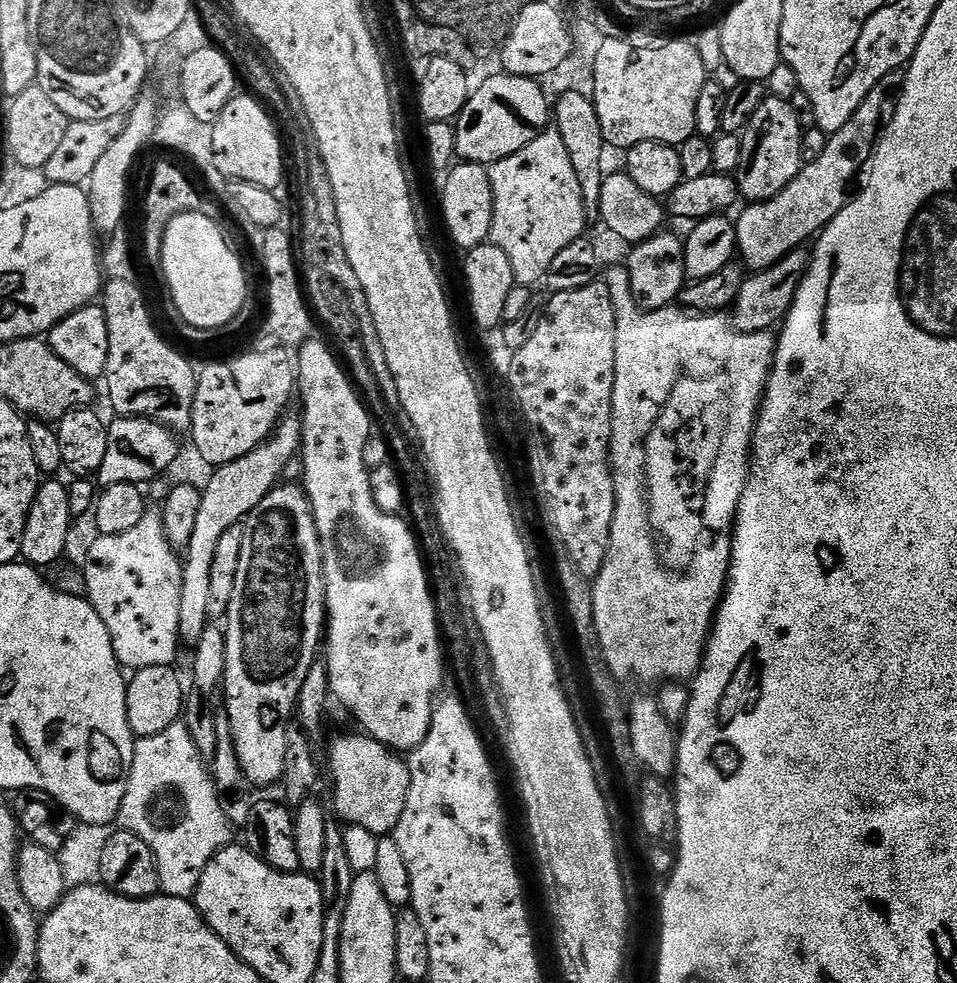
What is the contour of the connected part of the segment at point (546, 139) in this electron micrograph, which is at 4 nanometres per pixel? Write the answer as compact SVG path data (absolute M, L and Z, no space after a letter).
M557 130L541 132L534 142L518 150L518 154L510 154L510 158L491 165L488 168L488 177L494 194L491 243L500 247L506 258L510 258L517 285L535 286L538 282L540 284L550 270L554 258L557 258L566 246L585 235L586 215L582 188L578 184L574 165L570 162L570 152L566 150L562 134Z

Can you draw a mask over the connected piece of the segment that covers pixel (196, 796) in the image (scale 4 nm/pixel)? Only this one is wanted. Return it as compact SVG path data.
M177 722L170 725L166 730L162 730L162 734L141 736L137 739L136 745L134 746L134 762L130 766L128 793L126 794L126 798L122 798L118 824L123 831L133 832L138 838L142 838L142 842L146 842L146 846L150 846L150 850L156 859L158 874L160 875L160 892L165 896L182 896L185 898L195 897L196 887L202 878L202 874L206 870L206 866L218 853L221 852L222 849L229 847L229 845L233 843L232 832L234 832L234 828L233 825L229 823L226 814L223 813L209 765L201 759L199 748L195 745L195 740L191 736L191 731L184 722Z

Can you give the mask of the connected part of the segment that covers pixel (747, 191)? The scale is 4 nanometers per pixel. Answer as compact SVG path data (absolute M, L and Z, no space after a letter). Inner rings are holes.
M776 96L765 97L749 124L753 138L741 153L736 181L739 193L750 202L763 202L777 196L800 173L804 165L801 158L803 127L791 101Z

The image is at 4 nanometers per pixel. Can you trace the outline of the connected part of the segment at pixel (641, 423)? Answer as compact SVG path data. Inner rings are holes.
M620 266L620 268L612 268L612 269L610 269L610 270L609 270L609 272L608 272L608 273L606 273L606 272L607 272L607 271L605 271L605 272L604 272L604 273L603 273L603 276L602 276L602 283L603 283L603 284L605 284L605 286L607 286L607 288L608 288L608 289L609 289L609 290L610 290L610 294L611 294L611 295L612 295L612 305L613 305L613 306L614 306L614 314L615 314L615 315L616 315L616 357L615 357L615 358L614 358L614 402L613 402L613 403L612 403L612 424L611 424L611 450L610 450L610 452L609 452L609 457L610 457L610 463L611 463L611 466L612 466L612 476L613 476L613 477L614 477L614 478L615 478L615 514L614 514L614 522L613 522L613 523L612 523L612 533L611 533L611 534L610 534L610 546L609 546L609 547L608 547L608 553L607 553L607 554L606 554L606 562L605 562L605 563L604 563L604 565L603 565L603 566L602 566L602 570L601 570L601 571L600 571L600 572L599 572L599 574L597 574L597 575L596 575L596 577L594 577L594 583L593 583L593 585L592 585L592 588L593 588L593 602L594 602L594 626L595 626L595 627L596 627L596 630L597 630L597 638L598 638L598 642L599 642L599 643L600 643L600 646L601 646L601 652L602 652L602 654L603 654L603 655L604 655L604 658L605 658L605 661L606 661L606 663L608 663L608 666L609 666L609 669L610 669L610 670L611 670L611 672L612 672L612 674L613 674L613 675L614 675L614 676L615 676L615 678L616 678L616 680L617 680L617 681L620 681L620 682L624 682L624 680L637 680L637 682L638 682L638 683L640 683L640 684L654 684L654 686L660 686L660 685L662 685L662 684L664 684L664 683L665 683L665 682L688 682L688 681L691 681L691 680L692 680L692 679L693 679L693 677L695 677L695 675L696 675L696 673L697 673L697 672L699 672L699 670L700 670L700 665L701 665L701 664L703 664L703 663L704 663L704 649L705 649L705 648L707 648L707 647L708 647L708 637L709 637L709 636L711 636L711 635L712 635L712 625L713 625L713 623L714 623L714 621L715 621L715 619L716 619L716 609L717 609L717 608L719 608L719 606L720 606L720 602L721 602L721 596L722 596L722 593L723 593L723 591L724 591L724 589L725 589L725 587L726 587L726 576L725 576L725 573L724 573L724 572L723 572L723 571L720 571L720 572L716 572L716 554L724 554L724 556L728 556L728 555L731 555L731 552L732 552L732 530L733 530L733 527L734 527L734 525L735 525L735 523L736 523L736 511L737 511L737 510L738 510L738 509L740 509L740 499L741 499L741 498L742 498L742 494L743 494L743 493L744 493L744 488L745 488L745 487L746 487L746 485L747 485L747 484L748 484L748 478L749 478L749 475L750 475L750 453L751 453L751 450L752 450L752 437L753 437L753 435L754 435L754 433L755 433L755 430L756 430L756 417L757 417L757 415L758 415L758 413L759 413L759 411L760 411L760 401L761 401L761 400L763 400L763 399L764 399L764 389L765 389L765 388L767 388L767 387L768 387L768 376L769 376L769 374L770 374L770 373L771 373L771 372L772 372L772 365L773 365L773 363L774 363L774 361L775 361L775 359L776 359L776 341L777 341L777 337L776 337L776 336L775 336L775 335L773 335L773 333L772 333L772 332L771 332L771 331L767 331L767 332L740 332L740 331L739 331L739 329L737 329L737 328L736 328L736 325L735 325L735 323L733 323L733 321L732 321L732 320L731 320L731 319L729 319L729 317L728 317L728 320L727 320L727 318L726 318L726 317L724 317L724 316L722 316L722 315L724 315L724 314L720 314L720 315L716 315L716 314L691 314L691 315L692 315L692 316L687 316L687 314L686 314L686 313L684 313L684 312L683 312L683 310L682 310L682 309L680 309L680 306L669 306L669 307L666 307L666 308L663 308L663 309L662 309L662 310L654 310L654 311L653 311L653 312L646 312L646 311L644 311L644 309L643 309L643 308L639 308L639 306L638 306L638 305L637 305L637 304L636 304L636 299L635 299L635 298L634 298L634 297L633 297L633 296L632 296L632 291L631 291L631 290L630 290L630 278L629 278L629 277L628 277L628 269L627 269L627 267L624 267L624 266Z

